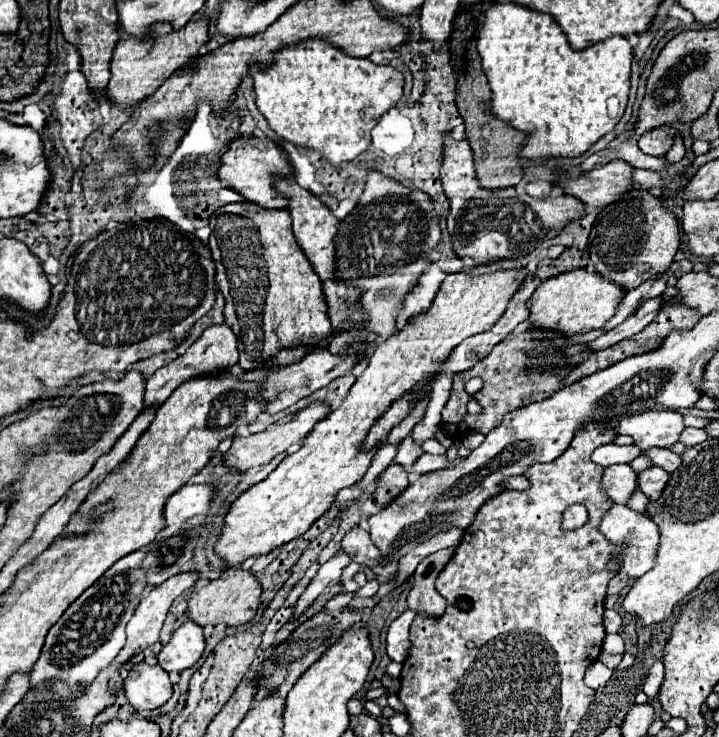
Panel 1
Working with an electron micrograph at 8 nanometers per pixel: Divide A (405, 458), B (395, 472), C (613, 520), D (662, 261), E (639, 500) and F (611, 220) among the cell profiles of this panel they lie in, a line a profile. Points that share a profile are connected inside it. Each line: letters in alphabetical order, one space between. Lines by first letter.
A
B
C
D F
E

